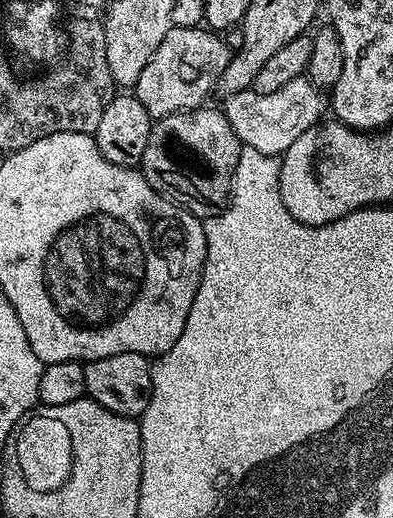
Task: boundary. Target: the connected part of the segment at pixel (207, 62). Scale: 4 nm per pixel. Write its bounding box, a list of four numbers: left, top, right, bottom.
[135,26,231,120]

